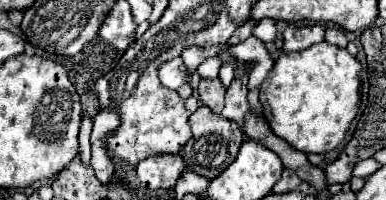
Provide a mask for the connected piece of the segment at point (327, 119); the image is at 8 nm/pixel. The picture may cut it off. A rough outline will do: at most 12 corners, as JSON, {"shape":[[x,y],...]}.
{"shape":[[326,42],[282,54],[264,118],[326,154],[358,114],[360,62]]}

